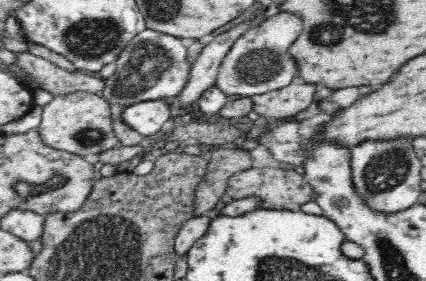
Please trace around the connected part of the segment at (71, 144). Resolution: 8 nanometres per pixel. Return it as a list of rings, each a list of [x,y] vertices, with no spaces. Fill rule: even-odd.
[[[84,91],[54,97],[42,106],[41,122],[37,131],[44,145],[85,159],[92,159],[119,145],[108,101],[103,96]]]

